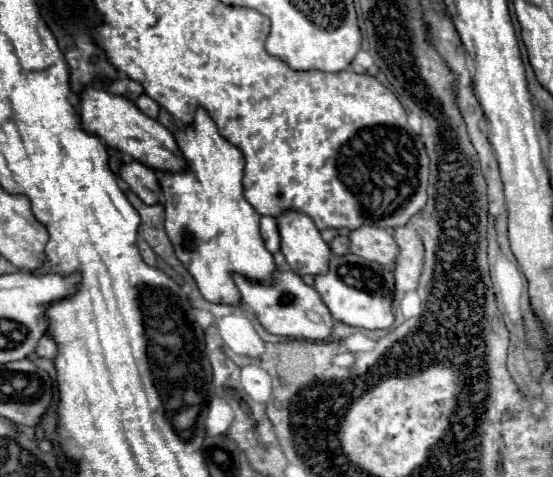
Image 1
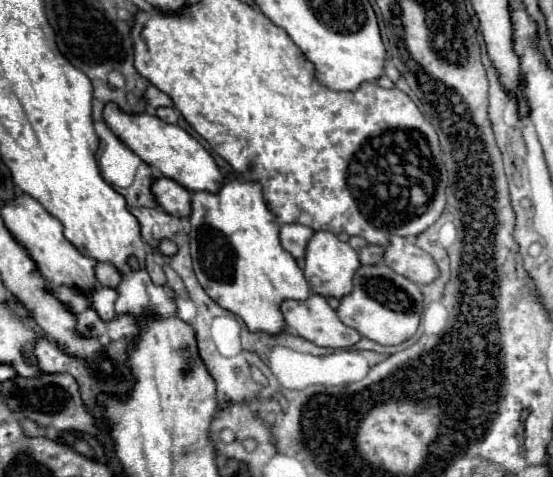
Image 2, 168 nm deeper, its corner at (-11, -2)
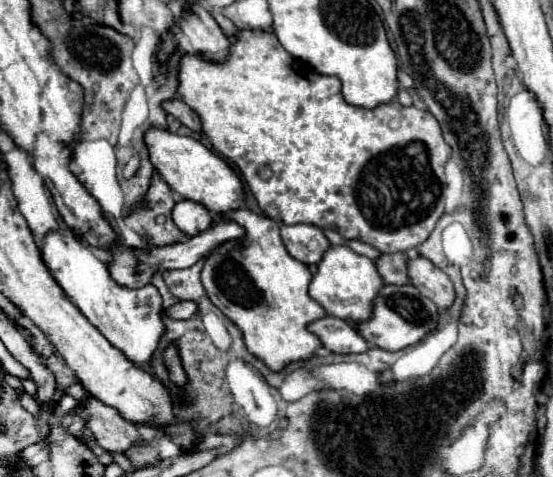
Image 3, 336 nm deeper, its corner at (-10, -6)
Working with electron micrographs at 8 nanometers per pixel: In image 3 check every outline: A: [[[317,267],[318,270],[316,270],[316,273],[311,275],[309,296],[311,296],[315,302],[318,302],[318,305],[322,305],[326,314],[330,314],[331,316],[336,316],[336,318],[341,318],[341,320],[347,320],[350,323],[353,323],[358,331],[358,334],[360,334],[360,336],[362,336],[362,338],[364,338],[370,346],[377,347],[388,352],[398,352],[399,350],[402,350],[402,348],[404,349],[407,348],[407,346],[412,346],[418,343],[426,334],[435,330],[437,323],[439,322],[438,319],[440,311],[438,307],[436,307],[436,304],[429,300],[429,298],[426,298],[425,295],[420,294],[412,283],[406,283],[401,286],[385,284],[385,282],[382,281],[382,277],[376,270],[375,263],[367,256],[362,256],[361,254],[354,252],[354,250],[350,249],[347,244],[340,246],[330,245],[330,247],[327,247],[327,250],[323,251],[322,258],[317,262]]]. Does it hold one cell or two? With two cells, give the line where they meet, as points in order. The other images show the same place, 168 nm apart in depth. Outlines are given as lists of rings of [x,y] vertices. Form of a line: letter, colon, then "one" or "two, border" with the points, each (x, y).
A: two, border (384, 282), (370, 303), (369, 315), (354, 324)

